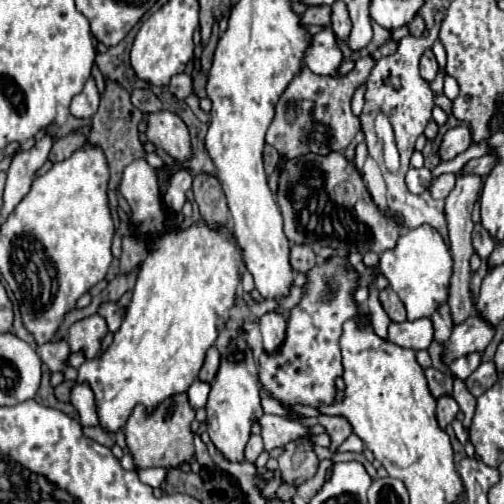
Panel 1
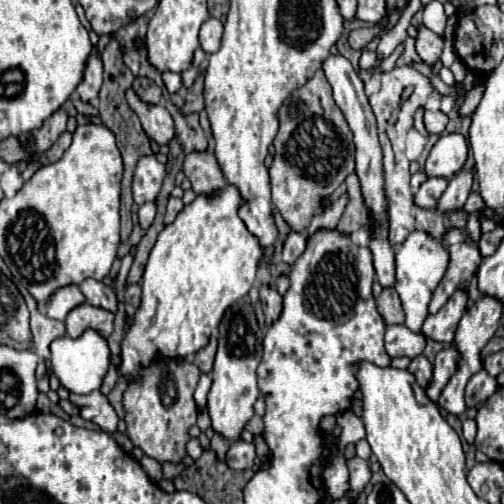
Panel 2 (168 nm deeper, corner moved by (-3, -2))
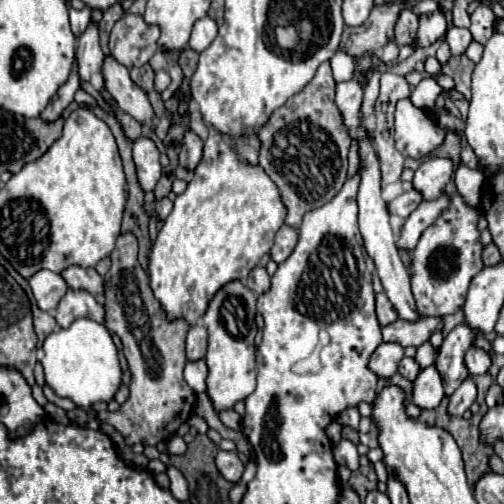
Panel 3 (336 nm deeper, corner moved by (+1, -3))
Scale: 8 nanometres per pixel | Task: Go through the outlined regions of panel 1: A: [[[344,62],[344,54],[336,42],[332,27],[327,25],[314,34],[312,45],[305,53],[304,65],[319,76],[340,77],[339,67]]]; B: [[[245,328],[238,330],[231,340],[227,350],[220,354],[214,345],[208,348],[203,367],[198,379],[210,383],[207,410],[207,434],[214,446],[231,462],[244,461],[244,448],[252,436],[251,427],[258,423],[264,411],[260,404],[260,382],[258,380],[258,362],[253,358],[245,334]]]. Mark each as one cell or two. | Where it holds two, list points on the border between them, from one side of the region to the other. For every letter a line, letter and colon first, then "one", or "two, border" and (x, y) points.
A: one
B: two, border (220, 354), (218, 368), (210, 383)

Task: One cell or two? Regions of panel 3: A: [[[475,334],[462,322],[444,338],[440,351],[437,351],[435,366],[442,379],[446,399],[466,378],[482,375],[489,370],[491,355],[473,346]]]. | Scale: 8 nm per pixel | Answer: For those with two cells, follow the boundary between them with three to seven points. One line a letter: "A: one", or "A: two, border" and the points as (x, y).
A: two, border (473, 346), (470, 346), (462, 354), (462, 361), (469, 375)

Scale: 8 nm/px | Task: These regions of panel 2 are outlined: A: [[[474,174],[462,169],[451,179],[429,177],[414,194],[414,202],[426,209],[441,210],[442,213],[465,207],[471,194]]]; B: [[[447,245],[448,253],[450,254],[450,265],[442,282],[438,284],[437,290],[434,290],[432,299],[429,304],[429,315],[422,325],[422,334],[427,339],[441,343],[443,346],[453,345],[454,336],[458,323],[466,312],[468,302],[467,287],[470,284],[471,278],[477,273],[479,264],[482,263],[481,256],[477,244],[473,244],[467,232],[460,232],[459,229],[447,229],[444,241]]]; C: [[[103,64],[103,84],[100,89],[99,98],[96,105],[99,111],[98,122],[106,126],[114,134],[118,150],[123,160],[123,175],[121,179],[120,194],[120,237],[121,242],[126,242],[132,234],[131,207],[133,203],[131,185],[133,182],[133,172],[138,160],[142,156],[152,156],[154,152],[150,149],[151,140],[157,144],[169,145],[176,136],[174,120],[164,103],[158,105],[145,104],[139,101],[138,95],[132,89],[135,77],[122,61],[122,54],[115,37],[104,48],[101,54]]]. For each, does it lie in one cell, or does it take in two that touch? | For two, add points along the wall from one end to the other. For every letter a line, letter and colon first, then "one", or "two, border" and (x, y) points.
A: two, border (449, 179), (444, 191), (437, 200), (436, 207)
B: two, border (466, 289), (463, 287), (458, 288), (439, 310), (429, 314)
C: two, border (131, 89), (125, 93), (126, 100), (135, 111), (143, 131), (151, 139)

